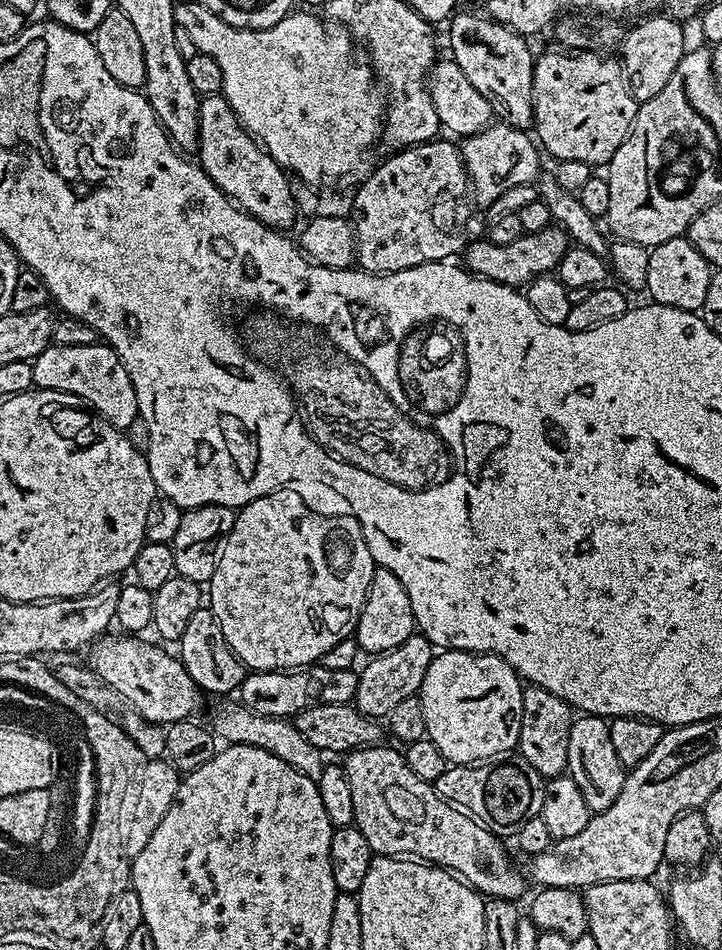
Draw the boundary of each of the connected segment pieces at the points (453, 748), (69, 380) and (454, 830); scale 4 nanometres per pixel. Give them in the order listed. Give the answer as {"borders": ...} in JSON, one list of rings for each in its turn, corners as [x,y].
{"borders":[[[[444,650],[433,655],[418,693],[422,714],[426,718],[427,739],[432,740],[438,750],[442,750],[449,765],[477,764],[479,760],[490,760],[511,753],[520,742],[524,690],[525,685],[516,671],[500,656],[455,650]]],[[[97,342],[90,346],[58,346],[51,343],[31,361],[31,365],[32,383],[36,388],[58,390],[82,398],[85,405],[115,428],[126,430],[130,422],[140,415],[134,382],[130,382],[130,374],[126,374],[122,358],[118,358],[109,344]]],[[[385,746],[356,748],[343,757],[342,767],[350,782],[350,794],[354,798],[354,827],[357,828],[366,842],[370,842],[373,853],[378,856],[399,856],[415,858],[421,862],[434,864],[455,872],[465,884],[476,889],[488,898],[519,901],[524,892],[526,876],[512,865],[508,852],[504,849],[505,841],[496,833],[486,830],[454,806],[450,806],[436,793],[435,787],[428,784],[410,766],[406,766],[399,751]]]]}

